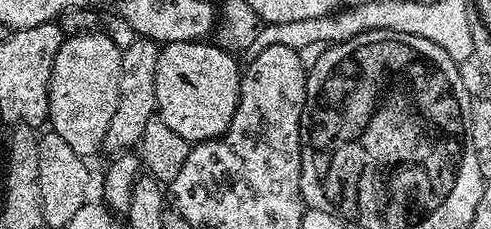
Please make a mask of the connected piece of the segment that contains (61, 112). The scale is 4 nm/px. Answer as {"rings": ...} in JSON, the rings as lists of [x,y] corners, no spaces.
{"rings":[[[96,29],[93,31],[84,31],[81,35],[68,35],[64,38],[61,49],[57,53],[57,57],[53,61],[53,73],[49,81],[49,89],[47,96],[49,97],[49,109],[47,117],[49,120],[50,130],[57,133],[57,137],[62,137],[63,140],[72,147],[73,153],[84,157],[92,157],[91,155],[100,154],[103,151],[103,142],[109,133],[109,121],[113,121],[113,113],[117,113],[117,101],[119,100],[119,86],[121,85],[121,47],[120,44],[115,44],[107,35],[102,35],[102,30]]]}

